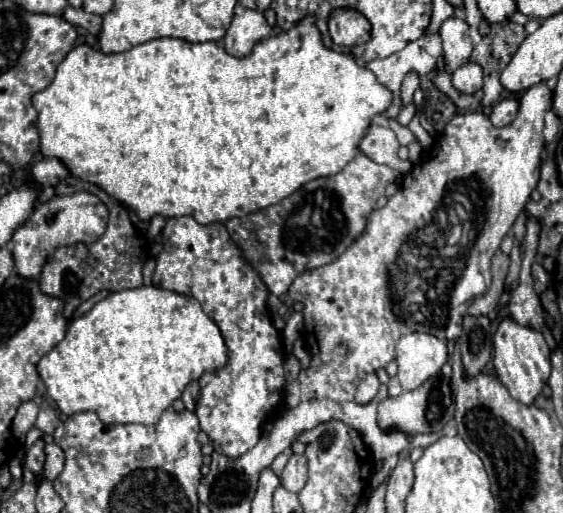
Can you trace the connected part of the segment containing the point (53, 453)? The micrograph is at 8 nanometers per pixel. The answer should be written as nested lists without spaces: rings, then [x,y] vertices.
[[[49,443],[49,445],[45,445],[45,453],[47,453],[47,459],[45,459],[43,475],[45,475],[45,479],[55,481],[57,475],[63,471],[63,465],[65,465],[63,449],[59,445],[55,445],[55,443]]]

